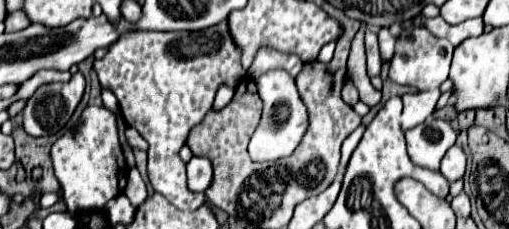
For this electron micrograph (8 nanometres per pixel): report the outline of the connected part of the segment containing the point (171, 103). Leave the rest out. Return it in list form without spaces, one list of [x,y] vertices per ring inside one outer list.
[[[227,21],[207,29],[207,31],[125,31],[115,45],[109,47],[107,55],[103,59],[97,59],[93,63],[93,69],[101,81],[103,89],[109,89],[115,93],[121,115],[127,121],[129,127],[135,127],[145,141],[149,141],[149,179],[157,193],[167,197],[177,209],[181,211],[195,211],[205,203],[203,193],[193,193],[187,187],[187,171],[185,163],[181,161],[179,151],[189,135],[189,131],[203,121],[207,111],[211,111],[211,105],[215,101],[215,95],[221,85],[229,85],[231,89],[237,89],[241,79],[247,77],[247,71],[241,67],[241,55],[235,43],[231,41]]]

